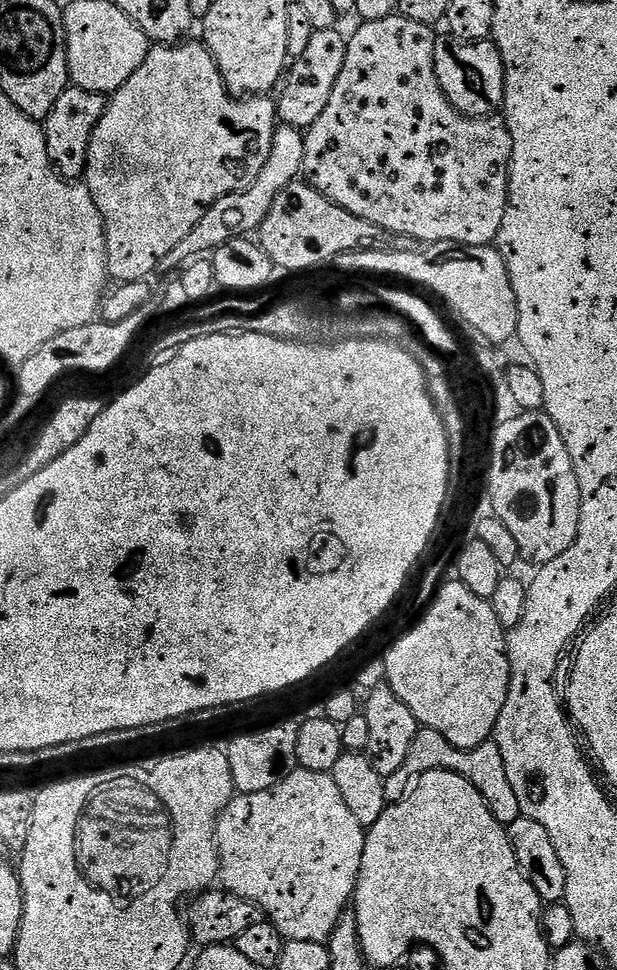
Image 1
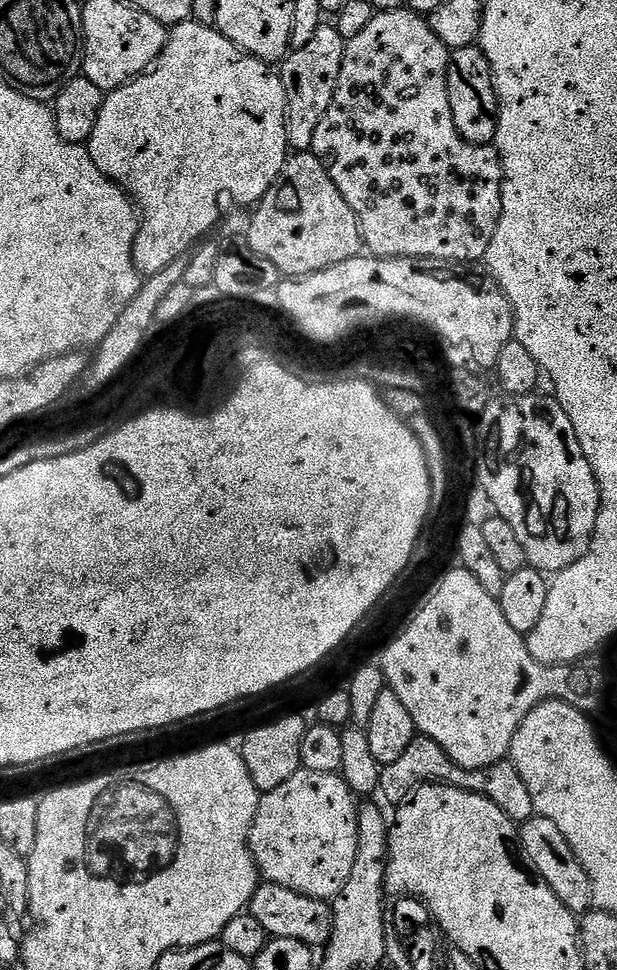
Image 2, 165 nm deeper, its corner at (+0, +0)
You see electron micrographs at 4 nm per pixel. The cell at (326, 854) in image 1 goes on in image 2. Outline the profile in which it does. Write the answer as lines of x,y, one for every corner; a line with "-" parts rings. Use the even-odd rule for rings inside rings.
302,766
296,771
294,778
286,778
286,782
278,786
278,790
270,790
261,795
248,845
256,859
256,867
267,883
286,886
286,890
330,902
336,897
338,890
346,886
346,878
350,878
350,870
354,866
354,854
358,854
357,797
349,790
343,776

